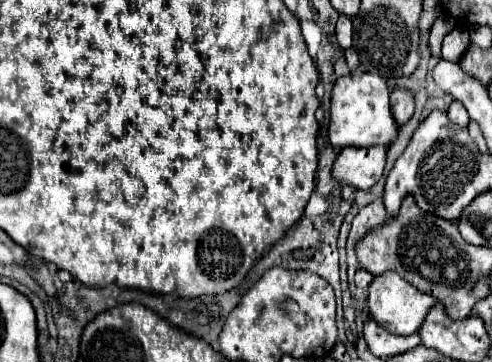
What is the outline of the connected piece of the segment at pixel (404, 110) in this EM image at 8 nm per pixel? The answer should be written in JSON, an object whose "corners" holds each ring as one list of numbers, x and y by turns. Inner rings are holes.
{"corners":[[395,89,391,93,391,109,393,109,393,117,399,125,405,125,411,117,413,117,413,111,415,111,415,99,413,99,413,93,409,89]]}

